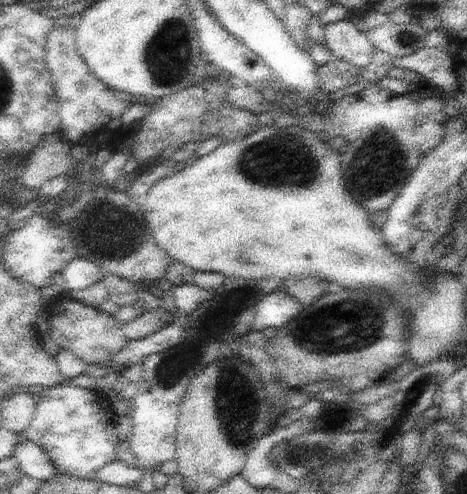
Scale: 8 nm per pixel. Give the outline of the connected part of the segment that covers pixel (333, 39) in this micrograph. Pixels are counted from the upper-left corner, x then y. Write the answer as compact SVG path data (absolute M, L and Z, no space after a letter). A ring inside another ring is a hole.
M352 18L326 24L324 42L335 58L355 64L362 70L372 62L376 51L368 34L358 30Z

